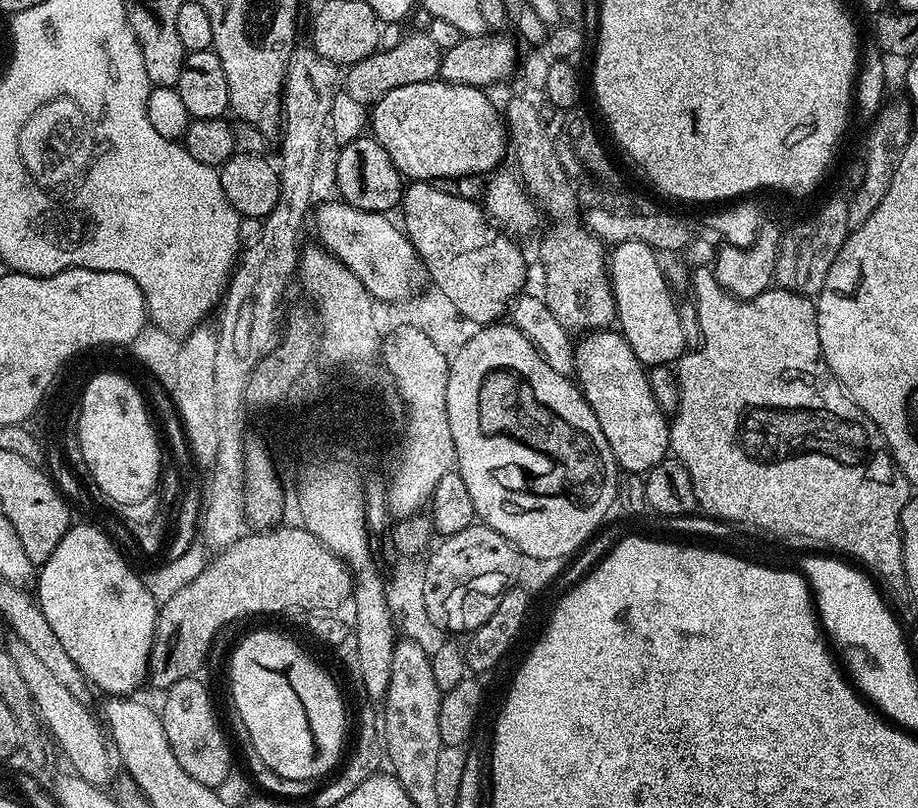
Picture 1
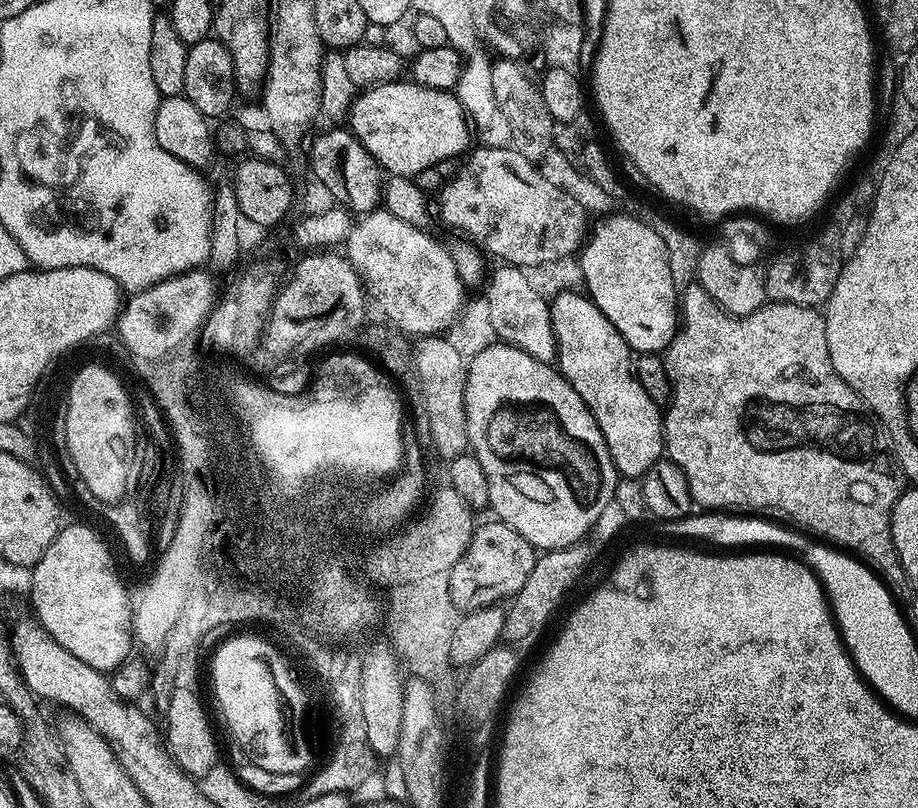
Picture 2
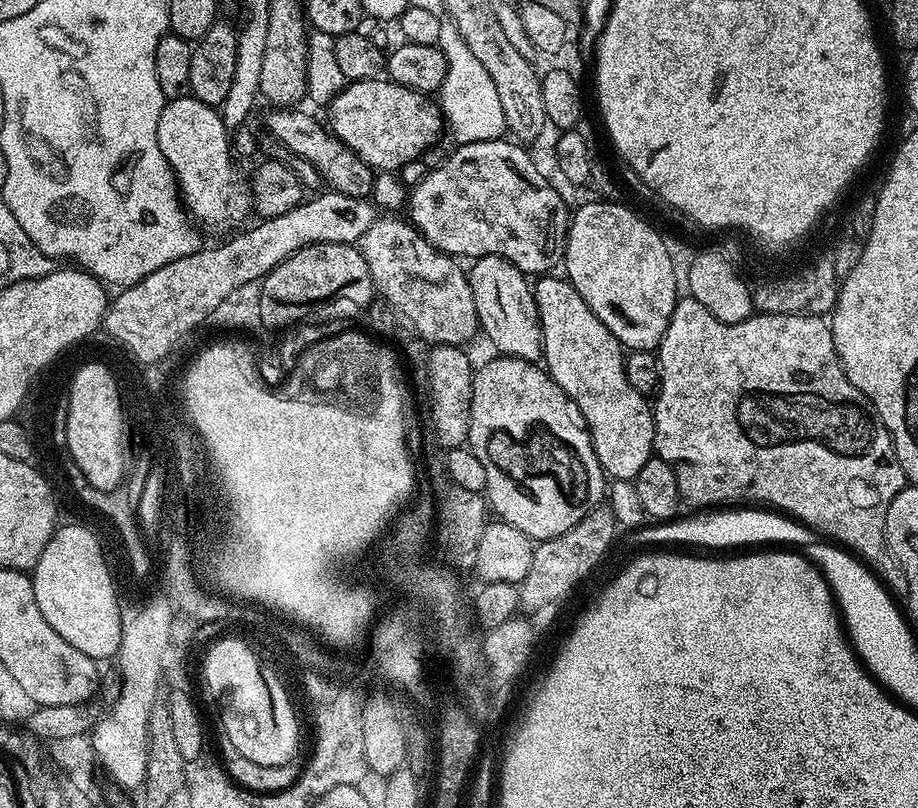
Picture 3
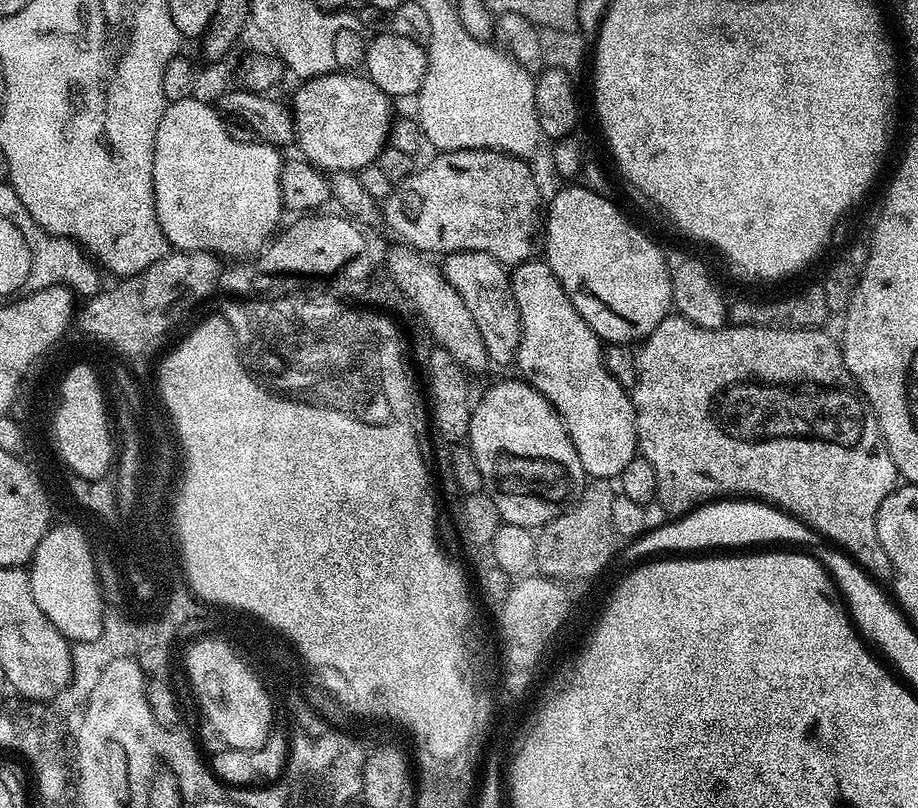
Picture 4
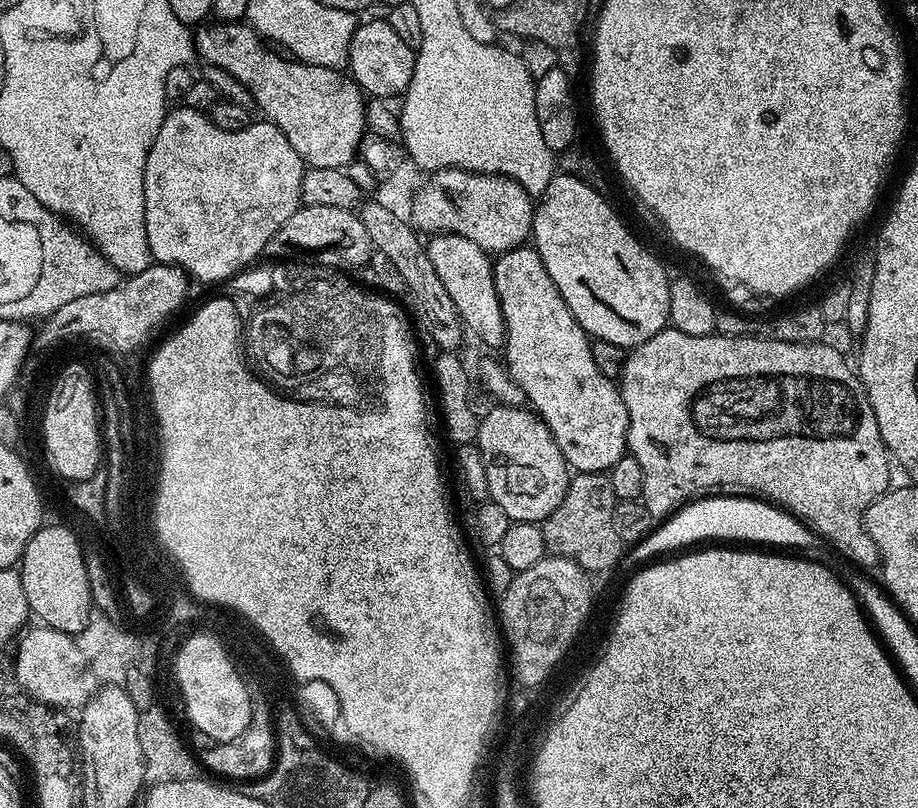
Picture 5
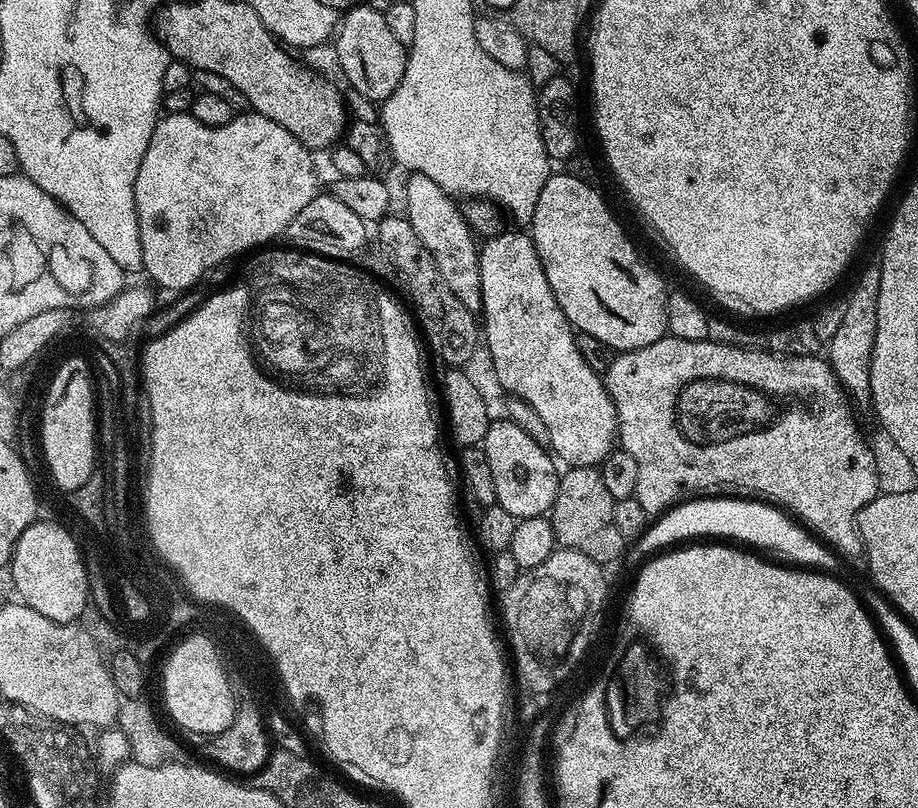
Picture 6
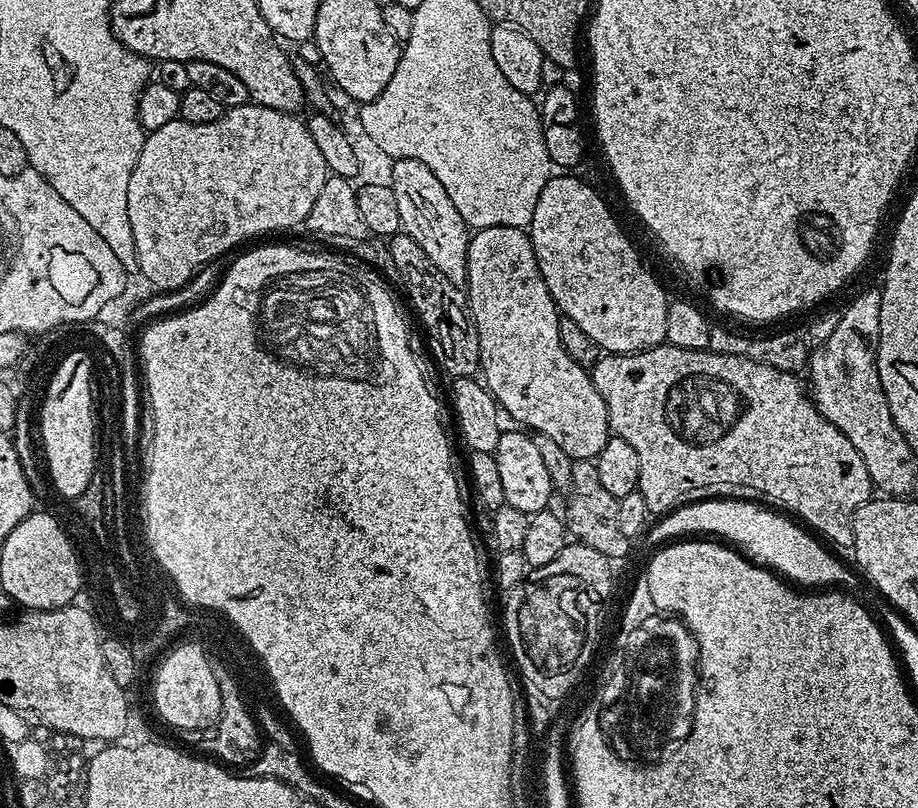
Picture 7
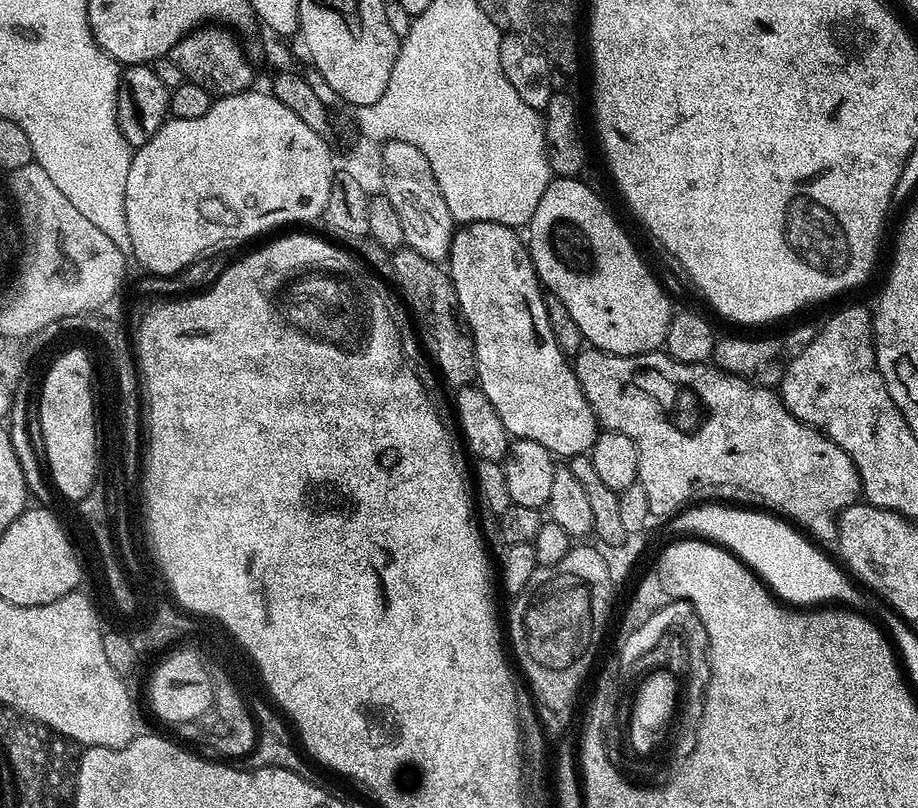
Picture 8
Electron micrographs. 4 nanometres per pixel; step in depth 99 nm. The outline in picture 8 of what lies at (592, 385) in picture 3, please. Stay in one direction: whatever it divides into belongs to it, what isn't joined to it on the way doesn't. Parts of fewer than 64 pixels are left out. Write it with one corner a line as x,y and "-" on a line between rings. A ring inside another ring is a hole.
474,222
473,224
457,227
452,234
452,245
448,251
446,271
448,277
452,280
454,294
458,298
460,314
463,316
469,332
472,333
474,354
476,355
475,383
486,394
486,398
490,398
490,406
494,406
494,410
498,410
498,418
502,418
502,426
506,426
509,437
538,442
542,446
546,446
546,450
556,458
561,458
560,456
571,458
591,453
592,443
598,435
598,421
590,402
586,402
586,394
578,382
575,367
570,363
569,357
565,356
564,351
558,346
558,342
554,342
554,333
550,330
550,318
546,318
545,293
542,291
540,278
536,275
536,267
532,265
532,258
528,255
521,233
517,229
507,228
498,222

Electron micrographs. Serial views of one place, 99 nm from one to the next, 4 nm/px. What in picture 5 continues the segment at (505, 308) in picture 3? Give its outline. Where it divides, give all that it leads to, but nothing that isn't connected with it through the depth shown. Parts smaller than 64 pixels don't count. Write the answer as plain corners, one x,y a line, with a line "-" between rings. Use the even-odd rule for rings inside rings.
449,232
433,235
426,247
434,271
438,278
442,278
442,286
446,286
454,306
458,306
465,329
471,335
473,332
482,343
499,349
504,343
504,318
498,290
494,286
493,257
484,252
478,242
470,242
470,238

